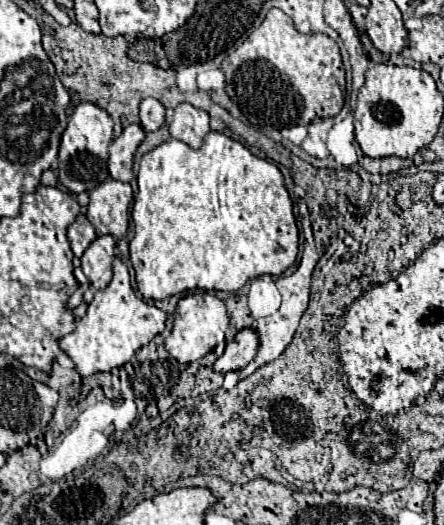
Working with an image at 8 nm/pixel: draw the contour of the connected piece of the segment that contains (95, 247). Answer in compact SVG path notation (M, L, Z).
M102 235L90 243L90 247L80 257L82 271L88 277L90 285L100 291L112 279L112 261L114 261L116 241L112 235Z

